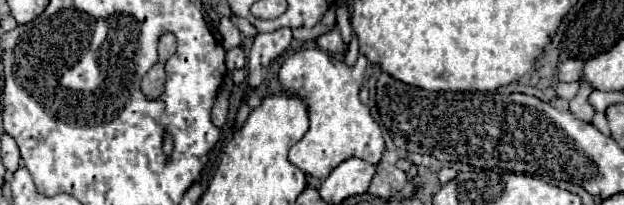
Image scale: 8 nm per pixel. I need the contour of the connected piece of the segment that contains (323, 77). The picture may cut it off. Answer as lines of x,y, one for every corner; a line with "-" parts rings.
305,48
285,60
279,70
279,80
289,92
297,92
309,104
311,126
307,134
289,150
289,162
301,172
315,178
327,178
347,158
361,158
371,164
379,164
385,152
385,138
371,116
369,108
359,100
359,88
363,88
363,76
367,58
359,56
355,66
329,56
319,48

